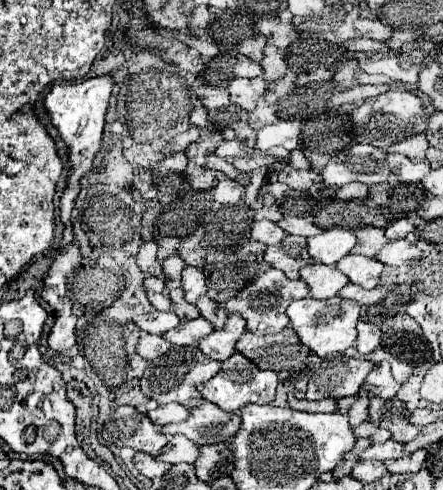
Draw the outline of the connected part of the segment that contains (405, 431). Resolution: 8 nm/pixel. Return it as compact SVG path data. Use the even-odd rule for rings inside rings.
M371 396L371 404L369 404L369 420L375 422L381 428L387 428L393 434L393 440L397 442L409 442L413 440L421 428L409 422L409 410L405 408L405 402L395 398L377 398Z

